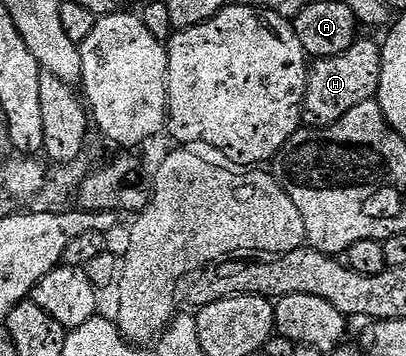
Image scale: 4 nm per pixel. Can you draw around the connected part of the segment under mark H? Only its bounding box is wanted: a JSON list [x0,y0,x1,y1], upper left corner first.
[303,39,383,129]

